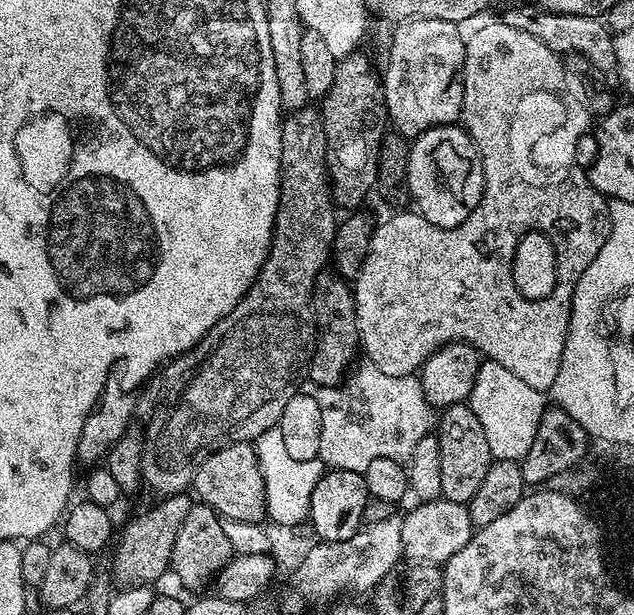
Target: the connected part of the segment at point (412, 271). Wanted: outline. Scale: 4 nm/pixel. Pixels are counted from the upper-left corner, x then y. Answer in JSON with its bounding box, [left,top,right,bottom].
[353,20,610,391]

